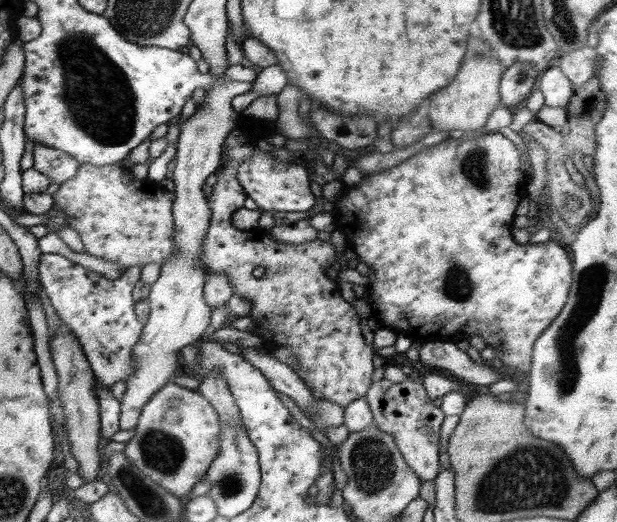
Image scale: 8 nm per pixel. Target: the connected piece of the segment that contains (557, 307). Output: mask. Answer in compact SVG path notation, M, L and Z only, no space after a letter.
M498 132L481 134L480 136L473 135L469 140L461 140L457 135L453 135L436 145L422 148L419 153L406 159L399 166L393 166L383 170L383 172L365 174L361 181L354 186L344 185L339 199L334 202L335 210L333 214L336 220L336 228L343 231L344 237L350 244L350 254L361 258L363 263L373 268L371 270L372 278L369 280L371 286L368 286L371 291L369 304L375 318L381 320L379 324L383 324L383 327L388 327L389 329L397 328L399 332L407 332L407 335L415 334L417 328L425 326L427 328L425 336L427 336L427 334L433 334L429 330L435 328L435 326L439 326L437 330L441 330L443 312L445 312L445 328L449 330L453 326L454 343L479 335L486 342L486 346L494 348L496 361L503 362L508 373L515 369L523 370L523 372L530 370L535 341L557 318L557 315L563 310L565 303L568 301L568 294L573 280L573 263L569 258L569 254L567 254L567 250L564 250L564 246L561 248L555 242L539 244L531 242L519 244L515 242L511 234L513 220L516 218L515 209L526 196L526 184L528 183L527 175L521 169L520 157L521 154L515 144Z

